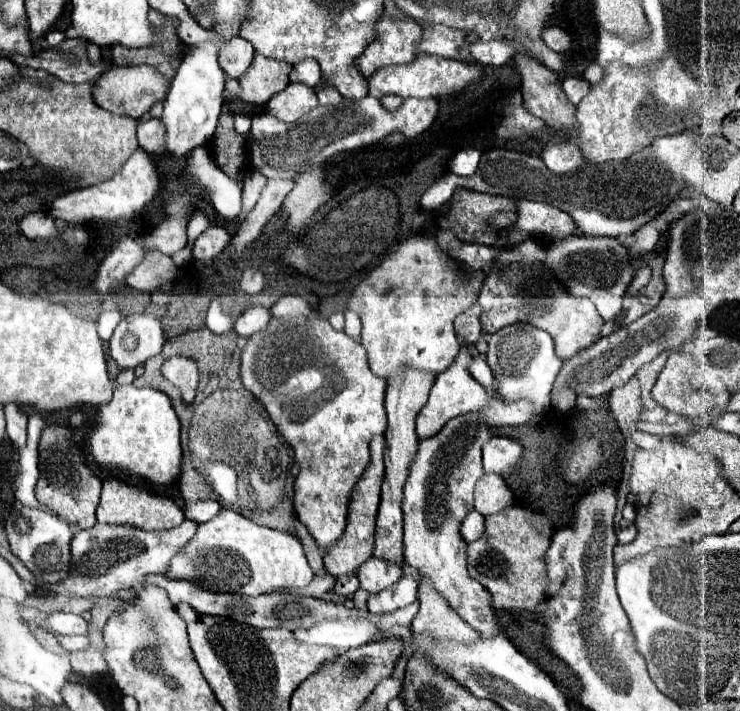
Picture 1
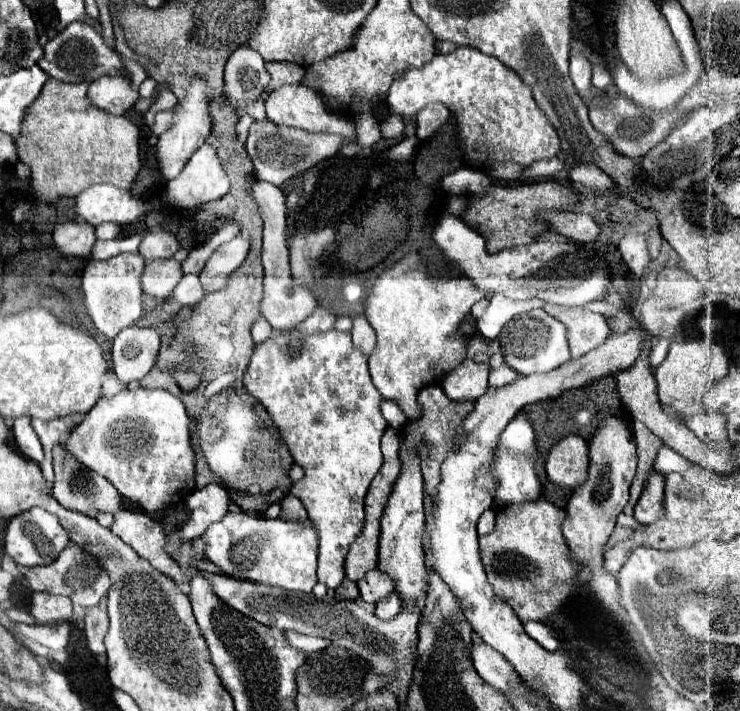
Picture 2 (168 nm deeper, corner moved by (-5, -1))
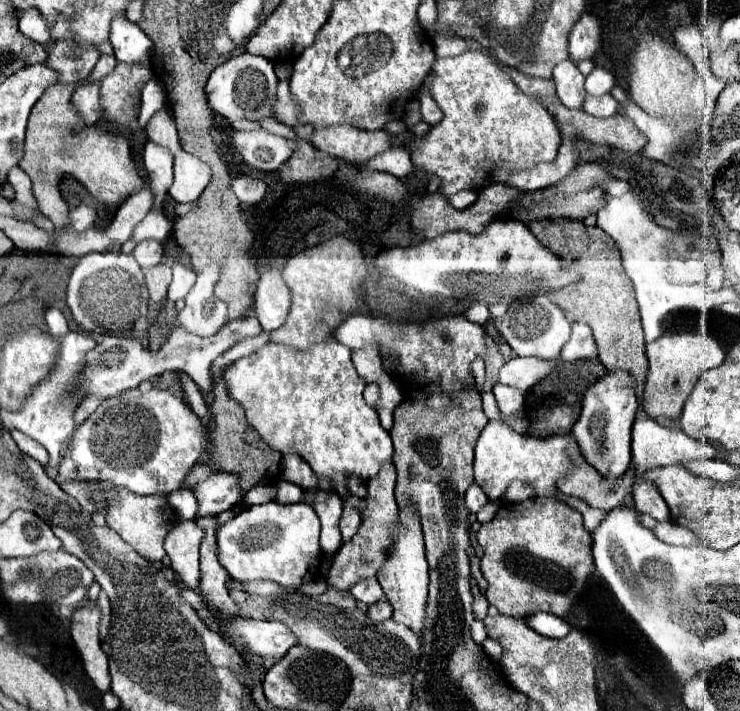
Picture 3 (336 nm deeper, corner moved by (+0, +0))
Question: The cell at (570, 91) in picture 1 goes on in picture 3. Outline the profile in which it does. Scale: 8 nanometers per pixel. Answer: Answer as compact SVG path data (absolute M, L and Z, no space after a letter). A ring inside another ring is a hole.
M583 14L569 34L569 58L577 64L589 60L599 48L599 22L591 14Z

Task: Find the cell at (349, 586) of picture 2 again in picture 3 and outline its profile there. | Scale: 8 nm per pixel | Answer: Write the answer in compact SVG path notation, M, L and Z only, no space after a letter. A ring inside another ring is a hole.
M327 588L325 594L321 594L321 596L313 596L313 600L317 600L317 602L325 602L325 604L335 604L335 606L341 606L341 608L355 608L355 598L349 594L349 590Z

